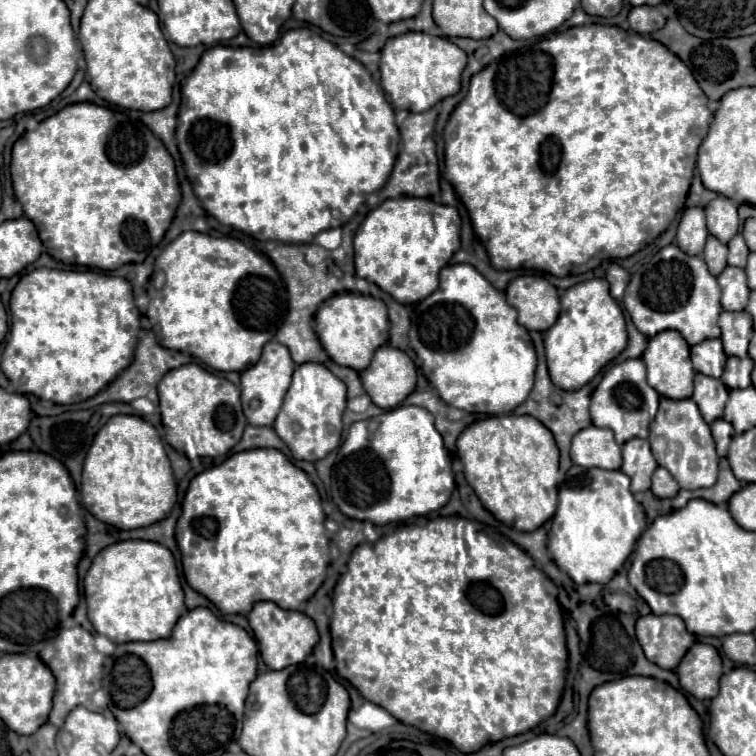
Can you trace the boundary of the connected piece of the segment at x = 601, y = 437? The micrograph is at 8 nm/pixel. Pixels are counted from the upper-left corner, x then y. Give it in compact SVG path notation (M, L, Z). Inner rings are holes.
M589 426L573 436L571 460L583 468L619 470L621 448L613 440L613 432L609 428Z

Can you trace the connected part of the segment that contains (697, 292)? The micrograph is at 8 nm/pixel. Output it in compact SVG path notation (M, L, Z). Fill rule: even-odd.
M677 244L661 248L649 264L639 268L625 290L623 304L641 334L653 338L663 330L677 330L695 346L709 338L719 338L721 330L717 318L721 314L721 288L717 280L709 274L705 260L701 256L689 256L679 250Z

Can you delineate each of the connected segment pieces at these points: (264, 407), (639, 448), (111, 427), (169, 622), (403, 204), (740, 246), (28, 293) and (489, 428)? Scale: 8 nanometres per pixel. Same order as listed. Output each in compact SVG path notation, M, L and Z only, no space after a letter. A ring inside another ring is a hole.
M267 342L257 364L241 372L241 404L245 418L251 426L271 426L281 410L283 396L291 384L295 362L291 360L289 350L279 342Z
M633 438L623 444L621 472L625 472L631 478L631 492L649 490L655 468L657 468L657 462L651 454L651 446L647 440Z
M113 416L97 432L83 462L81 502L101 522L119 530L151 526L171 514L177 482L159 432L139 416Z
M125 540L107 546L93 558L83 590L95 632L115 644L169 638L179 616L187 612L173 554L157 542Z
M391 198L377 206L355 234L355 268L357 274L369 282L375 282L383 292L391 294L401 304L413 304L427 298L437 290L437 278L441 268L459 250L459 228L461 218L453 206L437 204L429 198Z
M737 234L727 246L729 246L727 264L729 264L729 266L739 266L739 268L743 268L745 262L747 262L747 256L749 256L749 248L747 248L743 236Z
M35 268L25 274L11 294L11 340L1 370L19 394L33 394L55 404L75 404L95 396L133 362L139 334L139 310L133 302L131 284L119 276L99 272Z
M509 414L473 422L458 437L456 454L465 466L467 484L499 522L519 532L533 532L555 514L559 450L553 434L537 418Z

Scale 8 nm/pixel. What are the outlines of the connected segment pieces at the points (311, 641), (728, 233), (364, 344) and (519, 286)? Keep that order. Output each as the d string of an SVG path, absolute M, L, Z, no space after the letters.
M257 602L257 606L253 606L249 614L249 626L259 644L261 658L271 670L283 670L285 666L301 664L319 640L317 628L309 616L293 610L281 610L273 602Z
M717 196L711 200L705 208L707 214L707 228L709 234L715 236L719 242L729 242L737 230L739 230L739 218L737 218L737 202Z
M335 294L327 298L315 314L315 332L329 354L329 358L339 364L353 368L357 372L365 370L375 354L375 350L389 340L389 320L387 308L381 300L363 294Z
M519 276L505 290L507 302L519 312L519 324L545 332L559 316L559 292L541 276Z

